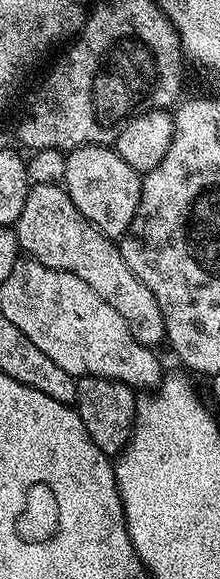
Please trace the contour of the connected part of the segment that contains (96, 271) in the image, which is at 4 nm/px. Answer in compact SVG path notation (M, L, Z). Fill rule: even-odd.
M37 183L30 192L24 218L29 219L27 251L36 262L87 281L103 301L110 303L129 322L133 336L146 347L157 349L161 342L166 342L165 317L155 293L129 268L120 246L79 211L64 186Z

